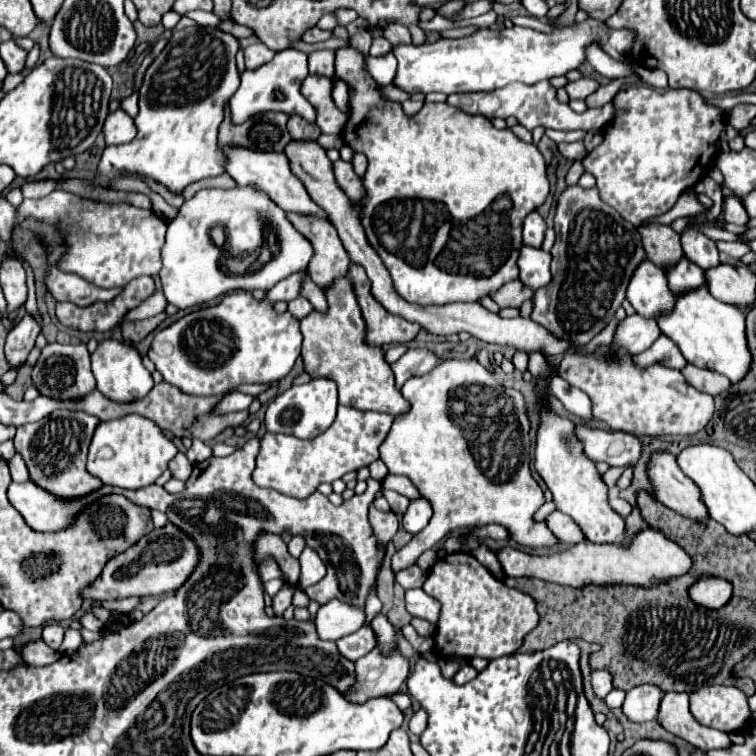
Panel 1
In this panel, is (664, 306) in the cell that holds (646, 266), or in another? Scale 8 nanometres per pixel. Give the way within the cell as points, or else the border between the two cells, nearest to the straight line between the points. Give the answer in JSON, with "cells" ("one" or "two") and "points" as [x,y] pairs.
{"cells":"one","points":[[645,289]]}

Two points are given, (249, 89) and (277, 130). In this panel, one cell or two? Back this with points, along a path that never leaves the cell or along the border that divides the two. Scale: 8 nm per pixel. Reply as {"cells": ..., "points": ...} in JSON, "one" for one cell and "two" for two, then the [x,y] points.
{"cells":"two","points":[[228,104],[229,117],[236,124],[244,123],[259,113],[269,111],[286,113],[290,116]]}

